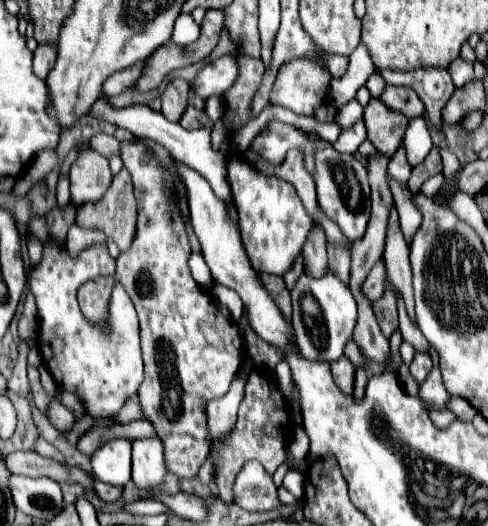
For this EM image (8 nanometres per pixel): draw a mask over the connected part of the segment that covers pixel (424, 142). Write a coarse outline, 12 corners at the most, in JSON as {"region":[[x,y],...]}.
{"region":[[425,116],[411,120],[405,136],[407,160],[417,166],[433,142]]}

